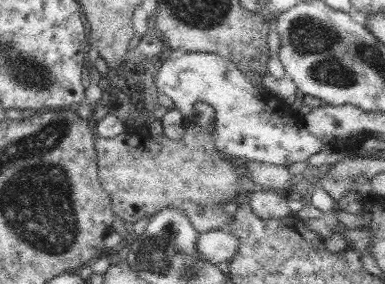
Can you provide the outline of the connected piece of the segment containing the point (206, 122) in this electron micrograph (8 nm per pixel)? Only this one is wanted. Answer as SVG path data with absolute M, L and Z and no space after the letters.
M205 103L194 106L192 119L186 121L186 132L182 138L172 140L162 135L156 139L142 140L137 127L130 128L114 138L96 136L95 147L99 152L99 178L103 188L111 196L115 213L125 222L135 223L140 218L152 218L164 209L182 209L199 233L207 233L228 227L235 219L234 202L238 195L249 193L245 185L245 172L241 162L219 151L215 143L216 110Z

